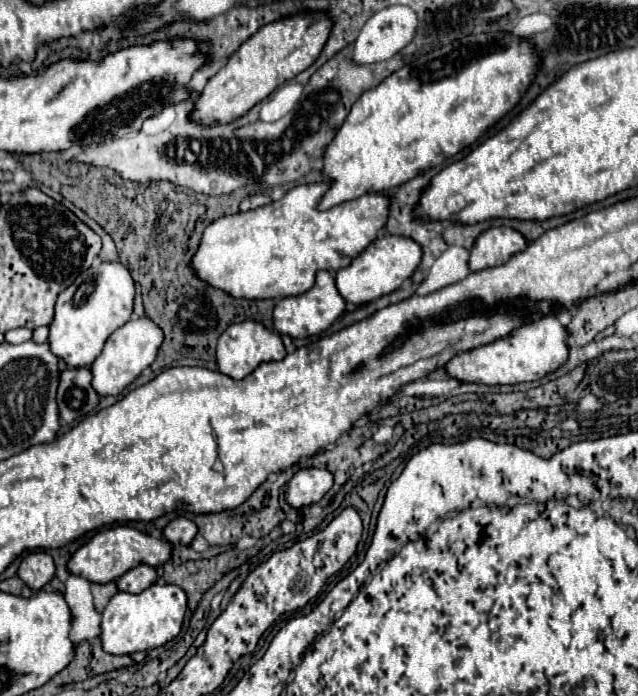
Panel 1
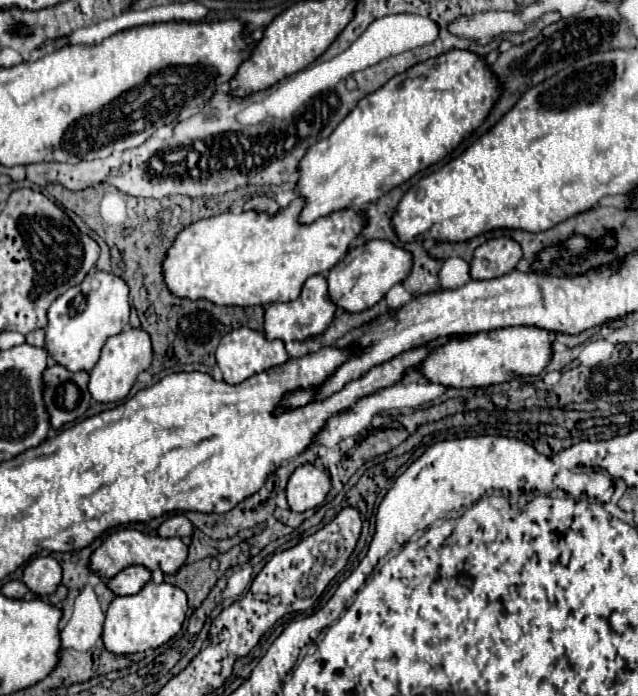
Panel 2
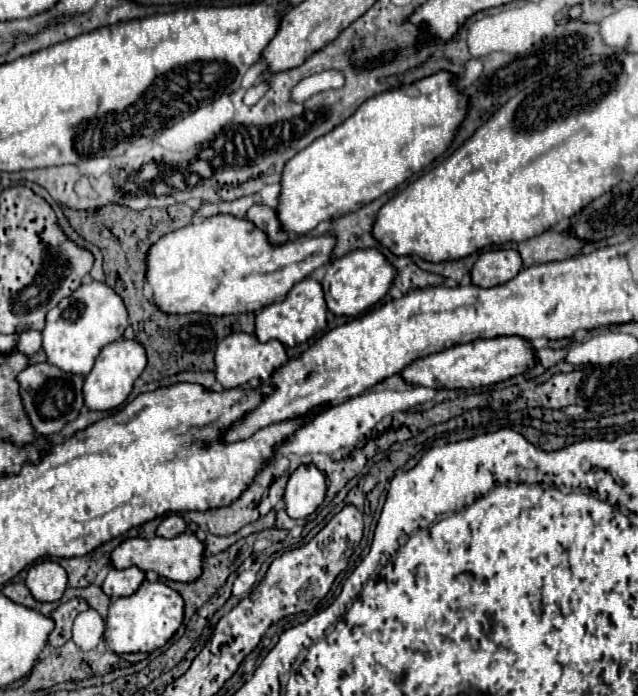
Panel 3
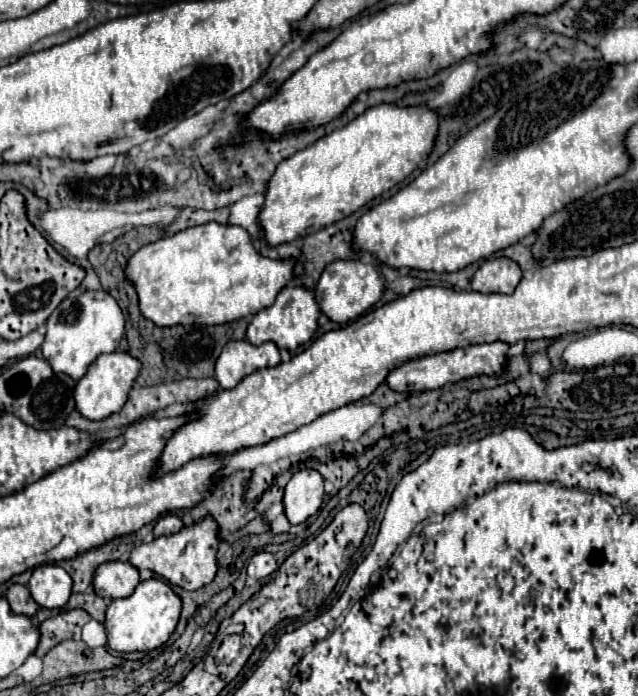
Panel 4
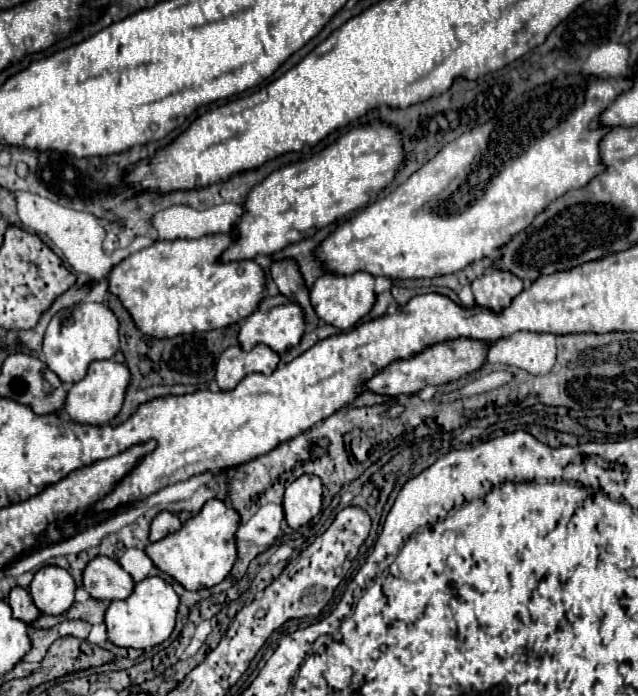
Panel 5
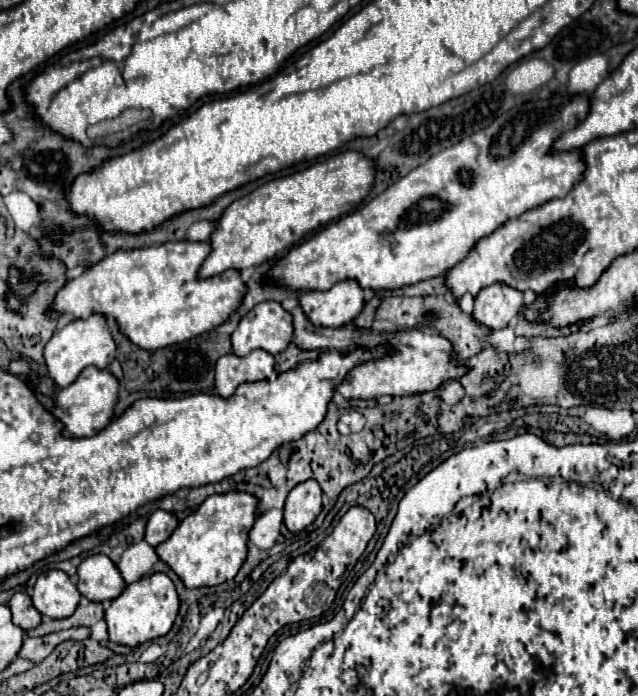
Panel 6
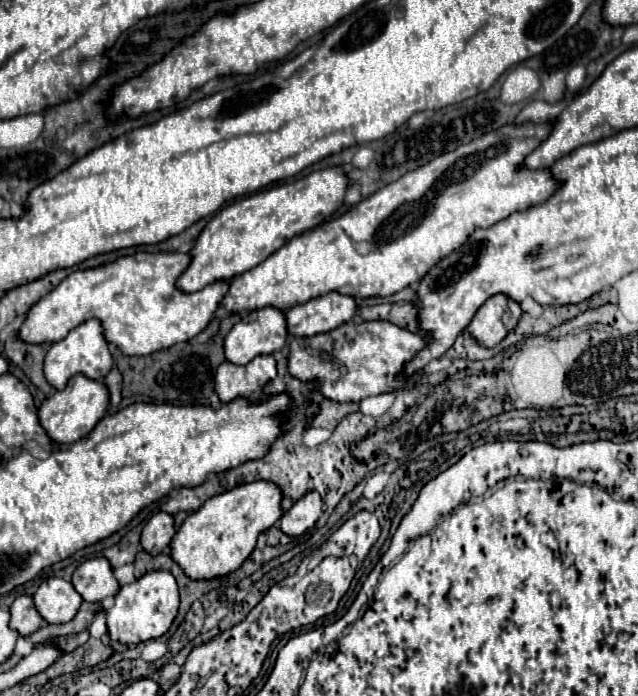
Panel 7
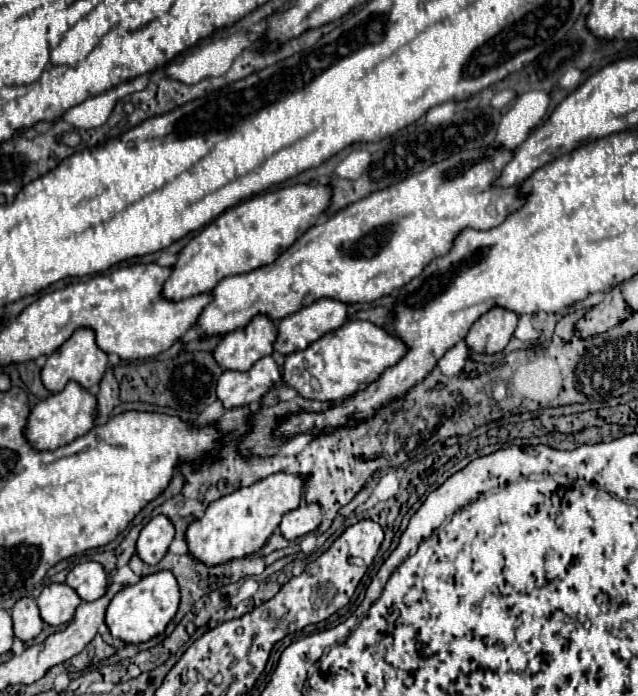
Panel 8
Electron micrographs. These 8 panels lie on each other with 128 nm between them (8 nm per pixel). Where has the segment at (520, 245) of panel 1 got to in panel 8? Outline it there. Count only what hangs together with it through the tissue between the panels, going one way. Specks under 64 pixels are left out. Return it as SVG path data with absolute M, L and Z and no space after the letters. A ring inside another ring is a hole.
M494 306L472 324L466 336L466 344L478 354L502 352L516 330L516 322L516 312L502 306Z

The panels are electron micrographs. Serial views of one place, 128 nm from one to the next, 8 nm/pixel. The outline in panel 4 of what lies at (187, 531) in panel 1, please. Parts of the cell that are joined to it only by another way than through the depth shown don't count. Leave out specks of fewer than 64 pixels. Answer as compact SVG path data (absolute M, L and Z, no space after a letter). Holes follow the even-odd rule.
M164 514L156 526L154 526L154 536L164 536L164 534L176 534L182 530L182 520L176 514Z

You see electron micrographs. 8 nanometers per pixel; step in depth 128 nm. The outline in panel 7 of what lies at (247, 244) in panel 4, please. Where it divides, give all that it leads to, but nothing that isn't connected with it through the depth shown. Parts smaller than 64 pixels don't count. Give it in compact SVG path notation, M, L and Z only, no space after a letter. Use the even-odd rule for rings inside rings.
M136 252L130 256L120 256L114 262L96 268L76 270L32 306L24 324L20 326L20 336L24 336L24 340L44 340L44 344L56 342L62 340L78 324L96 318L104 326L106 340L116 344L128 356L146 356L162 348L170 348L178 342L186 342L196 334L200 334L210 324L214 312L218 310L222 298L230 288L228 280L212 282L198 292L182 292L180 288L176 288L176 280L188 268L190 260L192 260L190 254L180 252Z

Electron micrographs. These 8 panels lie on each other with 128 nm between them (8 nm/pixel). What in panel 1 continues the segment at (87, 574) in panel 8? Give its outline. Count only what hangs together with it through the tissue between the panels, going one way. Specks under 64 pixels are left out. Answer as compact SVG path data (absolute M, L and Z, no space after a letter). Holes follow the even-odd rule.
M138 564L136 568L128 570L124 576L120 576L116 580L116 584L122 592L134 592L134 594L144 592L154 582L156 582L156 568L152 568L148 564Z

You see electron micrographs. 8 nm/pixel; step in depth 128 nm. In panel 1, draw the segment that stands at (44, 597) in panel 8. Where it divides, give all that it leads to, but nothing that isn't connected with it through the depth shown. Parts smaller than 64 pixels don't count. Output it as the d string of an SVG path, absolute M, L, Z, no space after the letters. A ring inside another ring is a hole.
M32 552L32 554L24 556L20 562L20 568L18 568L18 576L34 592L42 590L54 578L54 572L56 572L54 562L46 552Z

